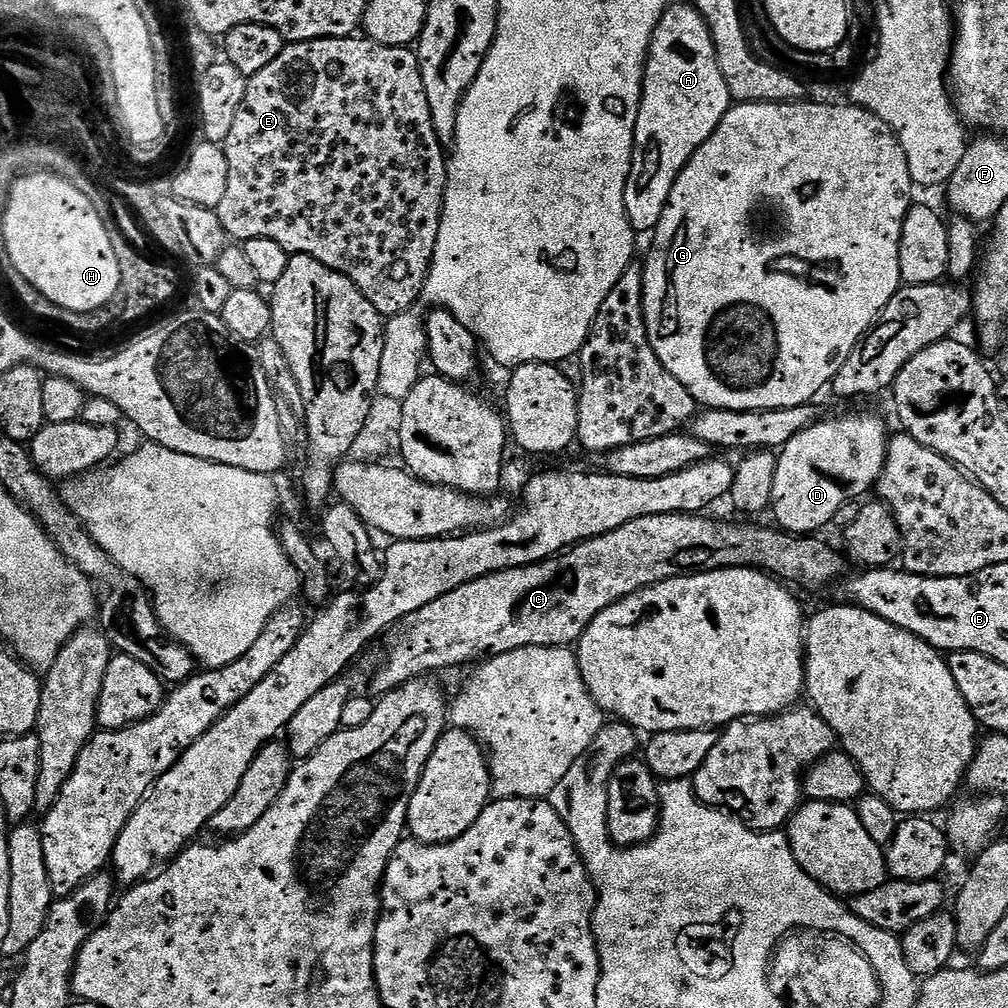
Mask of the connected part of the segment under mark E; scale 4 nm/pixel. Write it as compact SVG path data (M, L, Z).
M351 35L285 43L282 54L278 54L270 66L248 77L246 94L242 98L242 106L238 106L234 127L222 145L228 167L226 194L222 194L222 202L215 209L224 227L225 237L232 239L233 236L236 242L270 238L270 242L278 242L278 246L290 254L314 258L322 262L322 266L350 278L350 282L362 290L370 306L374 306L381 317L391 318L415 309L416 299L419 301L424 291L428 268L432 265L434 242L438 242L438 226L444 209L444 187L448 181L448 162L445 145L438 138L430 118L430 102L426 102L426 86L422 86L419 55L411 47L395 48L382 46L367 38L356 39L355 35Z

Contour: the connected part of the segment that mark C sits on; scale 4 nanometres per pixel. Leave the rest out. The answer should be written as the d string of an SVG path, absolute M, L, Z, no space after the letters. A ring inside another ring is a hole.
M662 514L650 518L634 518L634 522L626 522L626 526L618 526L618 530L610 530L610 534L583 540L576 547L561 552L559 556L551 556L540 564L495 572L474 582L466 582L466 586L458 586L458 590L442 594L442 598L434 598L430 606L422 606L422 610L402 621L403 627L399 629L400 637L392 648L392 657L373 674L367 691L379 698L393 692L395 688L401 688L406 682L432 674L428 672L456 668L471 660L501 656L526 646L566 648L575 645L590 622L594 622L602 610L614 606L614 602L679 576L693 576L695 572L756 568L759 572L776 577L785 585L801 584L804 588L824 588L845 575L845 553L839 547L831 548L824 540L816 540L820 538L815 535L793 534L776 526L758 528L754 522L719 524L706 517L704 514Z

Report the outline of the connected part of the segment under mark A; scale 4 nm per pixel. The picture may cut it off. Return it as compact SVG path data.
M669 3L648 47L638 122L634 126L632 165L624 201L635 232L655 233L674 182L692 155L714 134L733 104L726 78L722 78L718 66L708 23L691 3Z

